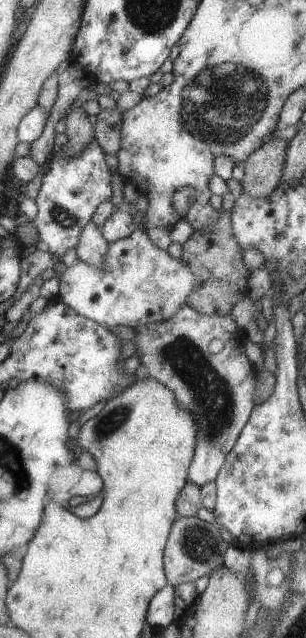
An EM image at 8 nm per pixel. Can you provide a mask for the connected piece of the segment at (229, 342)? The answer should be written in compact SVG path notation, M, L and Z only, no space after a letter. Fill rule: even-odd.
M185 304L170 319L139 326L134 334L132 339L132 343L136 346L134 355L138 357L142 373L170 389L180 409L186 409L196 419L198 429L196 429L195 453L191 465L188 466L187 481L198 487L202 487L208 481L215 481L226 453L232 449L238 433L246 425L256 404L256 371L244 351L245 333L236 327L230 313L200 315ZM211 339L222 341L223 348L216 353L210 353L208 343Z

